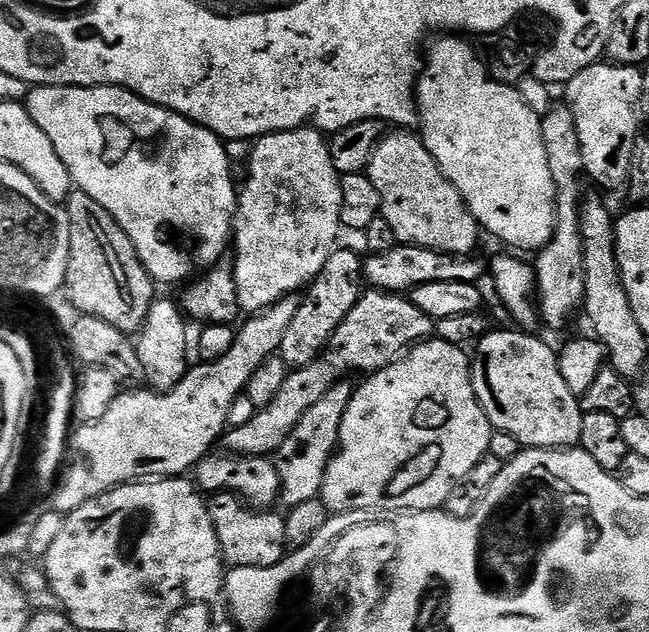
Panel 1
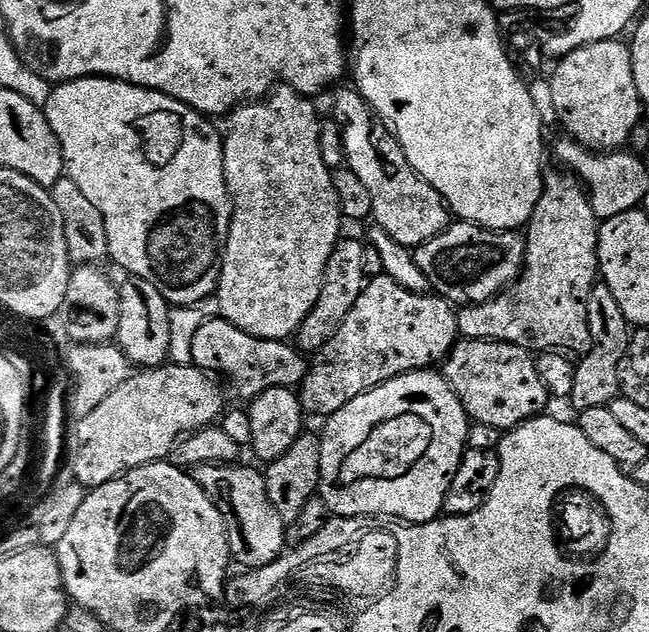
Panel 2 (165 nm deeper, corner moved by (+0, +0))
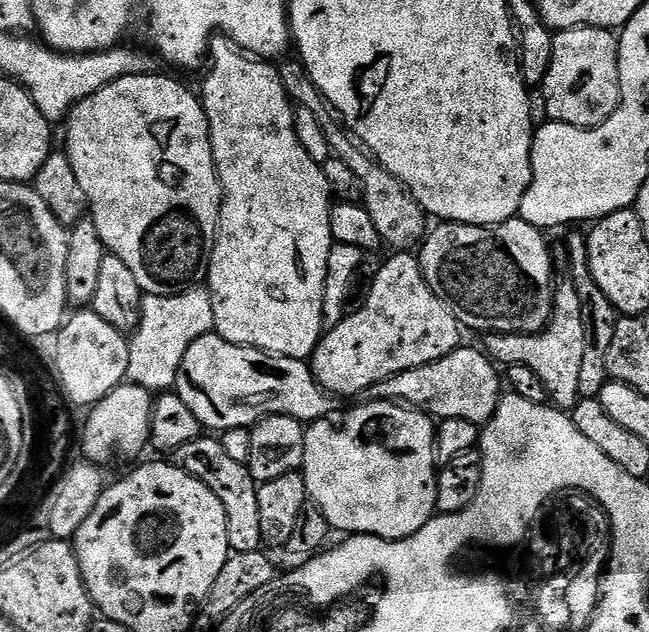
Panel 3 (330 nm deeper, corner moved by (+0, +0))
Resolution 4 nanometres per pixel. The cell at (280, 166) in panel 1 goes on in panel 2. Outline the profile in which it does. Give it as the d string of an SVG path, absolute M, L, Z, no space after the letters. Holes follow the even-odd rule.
M277 87L267 98L261 98L232 109L226 120L228 133L225 131L222 136L224 142L224 173L228 183L228 193L232 199L232 221L228 231L228 241L224 247L224 261L220 267L220 286L216 289L214 296L218 301L219 315L223 319L229 320L238 330L263 340L287 341L289 338L295 337L298 326L302 326L306 314L310 314L310 310L314 310L314 302L318 302L318 294L322 294L326 262L330 262L330 254L334 254L337 242L342 239L342 232L340 232L342 213L338 194L334 190L334 182L332 181L333 169L328 168L326 162L322 162L321 121L316 120L316 108L308 101L311 99L307 95L297 92L294 88L280 87Z

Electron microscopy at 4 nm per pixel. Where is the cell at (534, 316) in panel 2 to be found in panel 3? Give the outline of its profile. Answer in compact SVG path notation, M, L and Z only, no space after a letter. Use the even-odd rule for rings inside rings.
M571 282L561 283L556 290L556 302L552 322L543 332L525 334L520 330L496 330L487 337L486 352L497 365L525 364L546 382L549 401L561 410L575 408L580 400L578 377L582 358L586 355L588 331L582 318L582 302L576 287Z

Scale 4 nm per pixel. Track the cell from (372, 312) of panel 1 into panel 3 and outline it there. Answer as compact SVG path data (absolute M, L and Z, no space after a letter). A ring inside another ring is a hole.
M396 252L392 257L381 266L376 272L376 277L371 277L370 287L367 296L363 297L360 309L349 311L342 322L338 322L338 326L328 328L324 335L320 337L320 344L315 348L310 357L310 367L316 380L323 386L325 392L331 394L333 397L339 396L356 396L359 392L375 389L376 385L384 383L384 381L402 374L406 370L414 370L423 364L430 362L438 362L438 358L446 358L446 354L450 354L454 349L461 347L462 340L460 340L460 331L462 325L453 309L450 307L447 300L443 300L440 295L429 286L424 277L424 271L420 265L419 259L412 252Z

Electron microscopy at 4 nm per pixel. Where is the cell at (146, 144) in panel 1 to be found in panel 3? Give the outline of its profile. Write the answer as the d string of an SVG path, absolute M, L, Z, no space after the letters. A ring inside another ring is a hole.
M168 74L158 76L123 76L118 82L110 82L98 94L90 98L82 98L68 113L68 148L66 154L74 166L74 174L78 174L78 186L86 194L90 205L90 218L95 221L105 249L111 255L120 256L130 270L134 270L134 278L138 278L138 286L150 296L173 296L193 286L200 286L208 279L210 262L216 245L216 235L220 229L220 206L222 193L220 176L216 173L216 163L212 153L212 135L208 129L208 119L199 95L196 96L184 84L171 80Z

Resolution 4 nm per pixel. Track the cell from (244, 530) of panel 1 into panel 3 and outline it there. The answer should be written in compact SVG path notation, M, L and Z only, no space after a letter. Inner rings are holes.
M202 434L196 440L186 442L186 446L178 446L171 453L171 463L183 472L189 472L202 483L209 484L218 494L228 519L228 547L232 552L254 552L261 547L264 540L262 518L258 514L258 482L252 477L247 464L234 462L230 454L226 454L226 446L222 446L219 438L212 434Z

